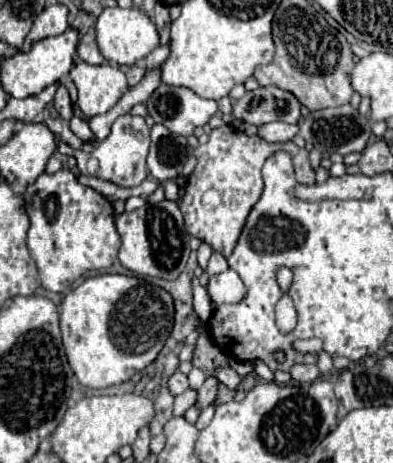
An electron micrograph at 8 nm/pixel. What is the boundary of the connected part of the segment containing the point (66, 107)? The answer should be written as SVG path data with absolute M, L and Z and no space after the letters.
M63 84L59 86L59 90L57 90L57 94L55 94L53 104L55 104L55 110L61 114L61 118L63 118L63 120L67 120L67 122L69 122L69 120L73 118L71 98L69 98L69 92L65 90L65 86L63 86Z

